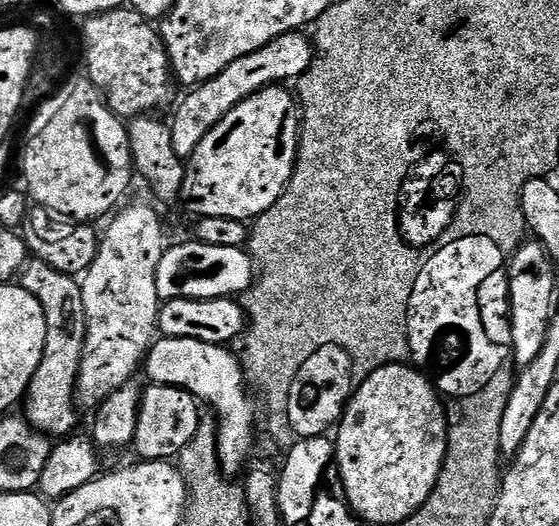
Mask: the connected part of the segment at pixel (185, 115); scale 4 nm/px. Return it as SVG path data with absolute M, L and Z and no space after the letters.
M287 31L282 37L262 45L262 49L246 53L246 57L238 57L238 61L226 65L226 69L222 69L218 77L191 88L187 92L188 96L180 104L175 104L176 112L170 118L174 153L187 161L194 149L198 149L198 141L202 141L202 137L206 137L206 133L210 133L210 129L214 129L214 125L218 125L218 121L222 121L222 117L230 113L230 109L234 109L243 99L249 99L264 87L284 85L299 79L306 73L306 69L310 69L313 58L313 40L309 36L307 39L300 31Z

